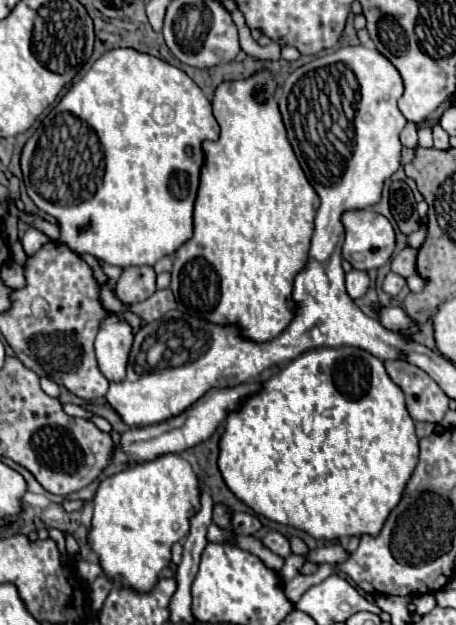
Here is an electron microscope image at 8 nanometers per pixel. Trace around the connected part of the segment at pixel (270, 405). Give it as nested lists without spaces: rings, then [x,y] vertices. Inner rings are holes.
[[[351,346],[309,350],[309,352],[301,354],[299,358],[295,358],[287,368],[283,368],[281,372],[267,378],[263,382],[263,390],[259,394],[249,396],[237,414],[233,412],[227,416],[225,434],[221,436],[219,448],[221,448],[219,470],[223,474],[223,480],[225,480],[227,488],[241,502],[245,502],[255,514],[261,514],[273,522],[303,530],[317,540],[341,540],[341,538],[363,536],[363,534],[371,534],[371,536],[379,534],[379,530],[383,528],[383,522],[387,520],[387,514],[399,504],[403,490],[405,490],[407,482],[411,480],[411,474],[419,460],[419,440],[415,436],[415,424],[405,408],[405,398],[403,398],[401,388],[391,382],[391,378],[387,376],[383,362],[379,358],[371,356],[365,350],[351,348]]]

